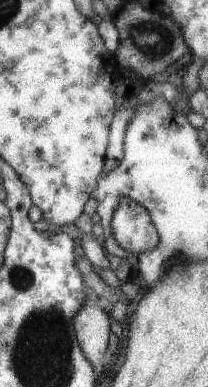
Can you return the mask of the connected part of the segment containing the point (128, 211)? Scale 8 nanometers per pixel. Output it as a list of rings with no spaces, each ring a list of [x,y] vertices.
[[[130,198],[119,199],[118,207],[112,214],[109,226],[116,243],[130,253],[147,252],[157,244],[157,231],[148,212]]]

